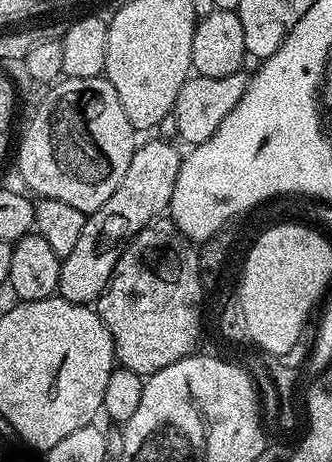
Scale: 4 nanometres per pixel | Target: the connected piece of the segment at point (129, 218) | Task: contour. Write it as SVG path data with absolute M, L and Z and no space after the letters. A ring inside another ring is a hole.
M154 139L151 143L135 146L134 156L128 165L128 173L124 173L124 181L100 205L100 209L89 212L86 216L84 230L76 241L72 253L62 260L62 272L58 282L57 294L69 303L93 304L97 301L114 272L118 254L130 242L137 231L144 229L155 219L167 214L172 189L176 185L176 173L180 169L183 156L170 143L162 139Z

